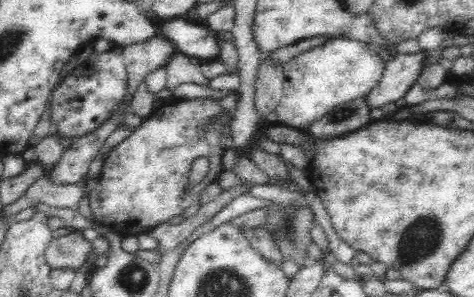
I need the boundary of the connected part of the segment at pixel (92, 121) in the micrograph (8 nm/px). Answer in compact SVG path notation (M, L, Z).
M115 48L102 53L93 53L89 60L89 74L86 79L67 76L51 92L48 105L51 110L52 134L61 134L67 138L85 136L93 132L122 101L126 89L126 66L122 56Z

